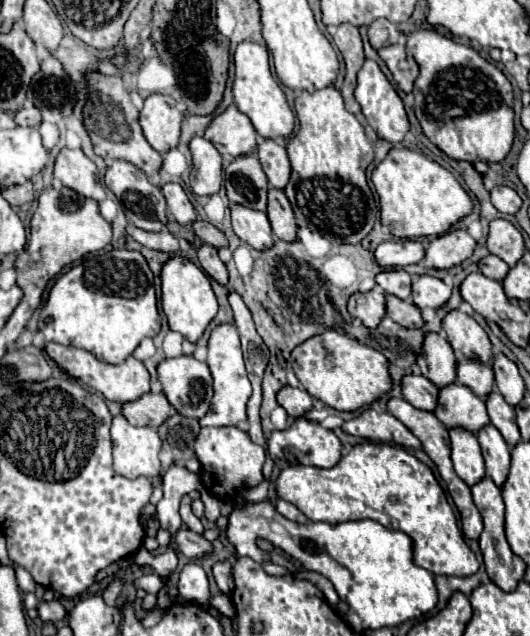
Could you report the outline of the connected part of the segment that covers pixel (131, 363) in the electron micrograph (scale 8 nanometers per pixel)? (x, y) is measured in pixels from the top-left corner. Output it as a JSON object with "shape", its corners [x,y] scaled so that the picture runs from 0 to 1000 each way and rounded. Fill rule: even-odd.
{"shape":[[[94,538],[87,544],[87,553],[91,560],[113,575],[113,579],[125,579],[136,591],[143,591],[158,607],[174,610],[174,613],[185,613],[200,623],[200,629],[215,629],[215,632],[253,632],[260,629],[264,623],[279,619],[283,616],[283,588],[275,582],[275,575],[257,566],[253,560],[242,560],[230,572],[200,572],[192,566],[185,566],[181,560],[174,560],[170,553],[155,550],[155,547],[140,547],[140,544],[121,544],[121,541],[106,541],[106,538]]]}

